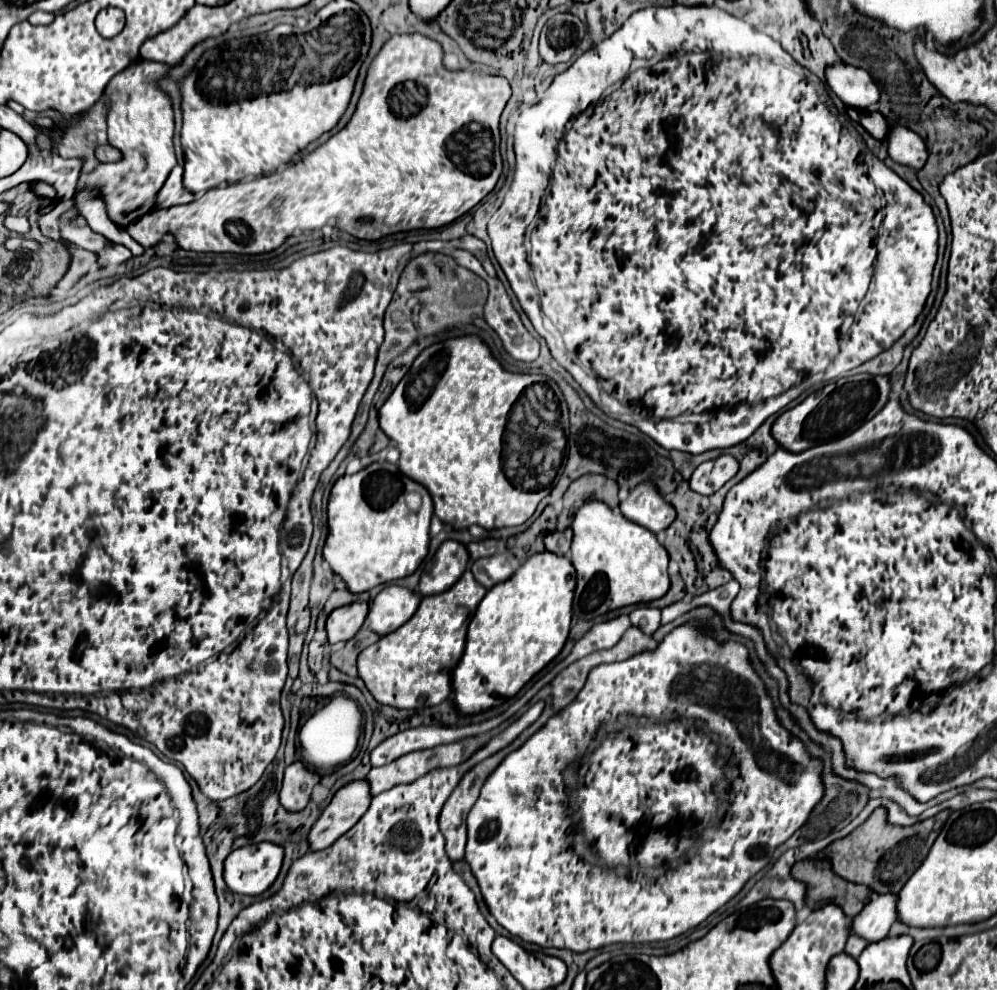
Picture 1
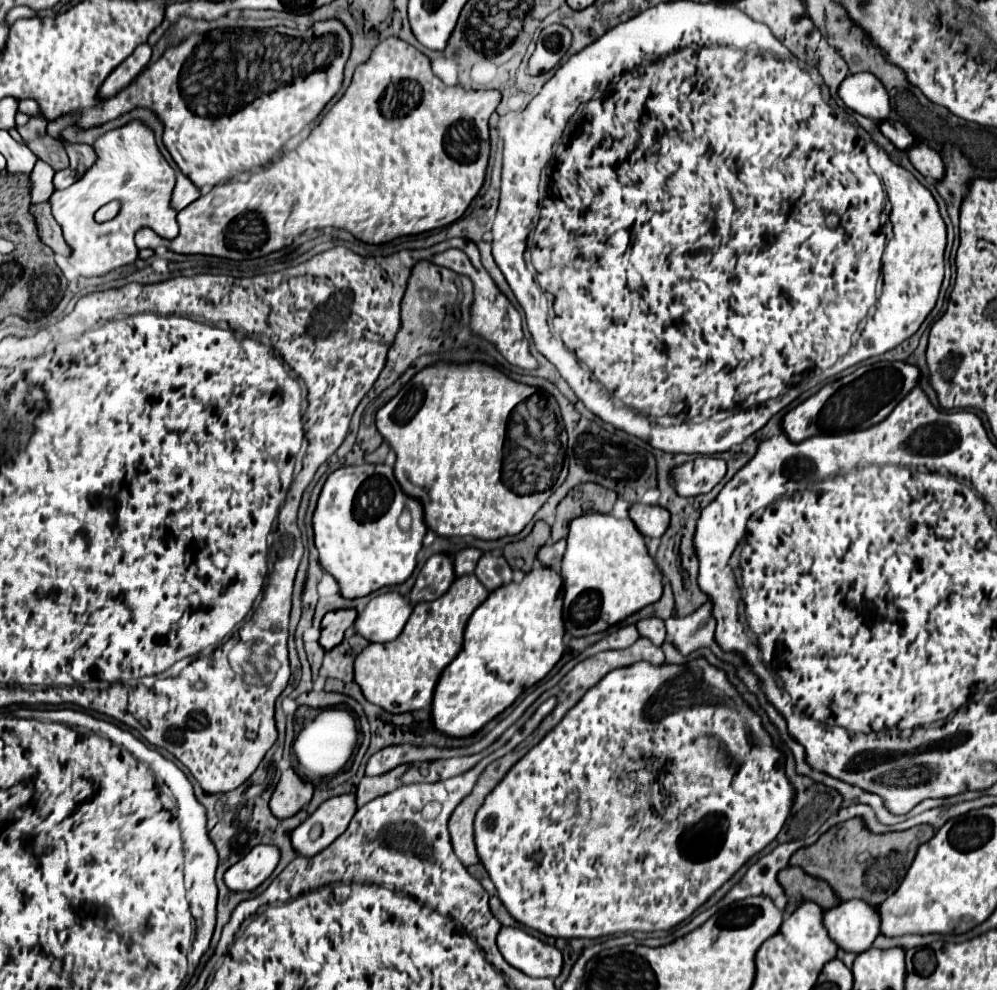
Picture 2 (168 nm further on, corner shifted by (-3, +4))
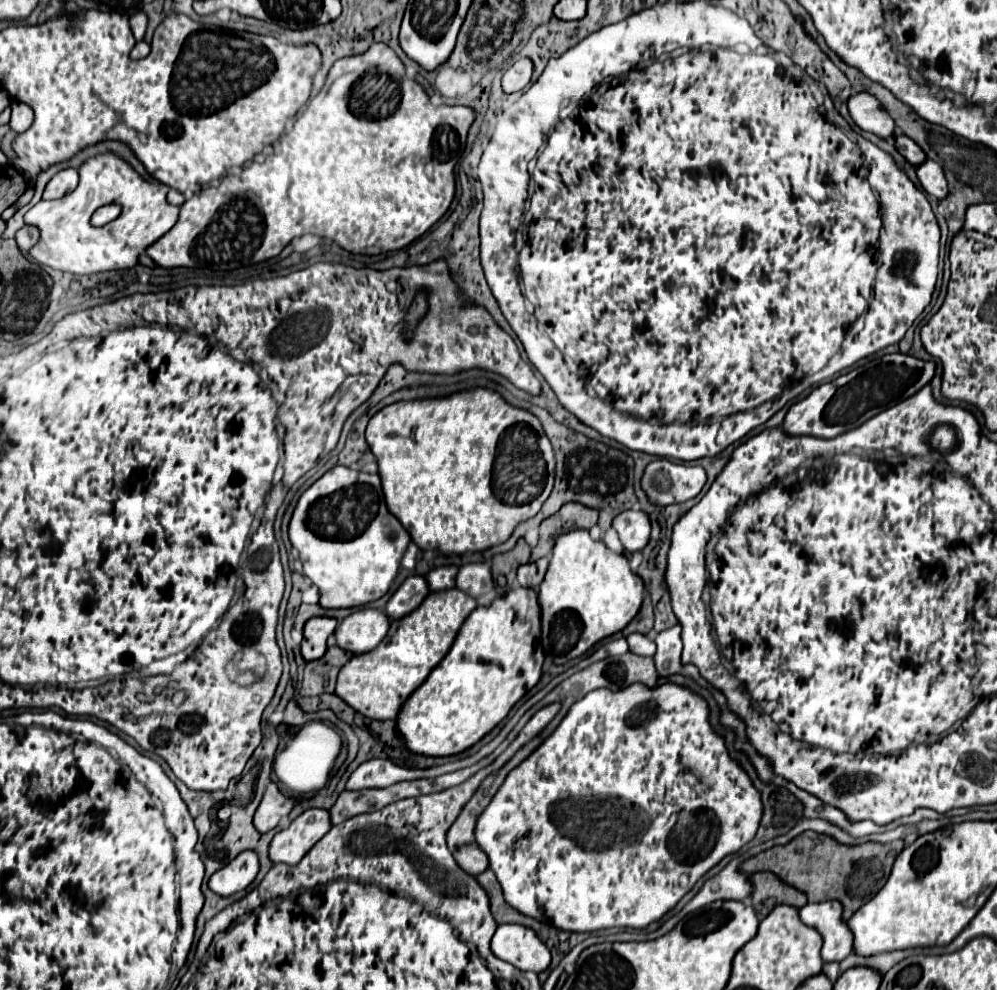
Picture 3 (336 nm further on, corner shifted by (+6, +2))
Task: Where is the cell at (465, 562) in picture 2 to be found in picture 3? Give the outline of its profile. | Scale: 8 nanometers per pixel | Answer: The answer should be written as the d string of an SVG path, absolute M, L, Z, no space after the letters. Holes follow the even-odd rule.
M445 565L445 567L437 567L427 575L429 587L431 591L443 591L443 589L451 589L455 587L455 577L457 577L457 565Z

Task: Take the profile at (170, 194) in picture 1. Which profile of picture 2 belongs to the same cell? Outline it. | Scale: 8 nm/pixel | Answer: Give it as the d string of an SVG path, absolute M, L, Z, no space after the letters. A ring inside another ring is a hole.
M180 173L176 177L176 187L174 187L174 193L172 193L172 207L176 211L182 211L184 207L188 207L198 197L200 197L200 191L196 189L196 185L190 183L190 179Z

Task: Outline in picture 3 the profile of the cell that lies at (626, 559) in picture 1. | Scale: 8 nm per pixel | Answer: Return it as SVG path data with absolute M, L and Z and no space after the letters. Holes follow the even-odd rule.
M587 529L563 533L555 541L547 575L539 585L545 669L549 663L565 665L597 641L621 631L641 609L643 593L643 579L631 571L623 553L613 553L601 539L591 539Z

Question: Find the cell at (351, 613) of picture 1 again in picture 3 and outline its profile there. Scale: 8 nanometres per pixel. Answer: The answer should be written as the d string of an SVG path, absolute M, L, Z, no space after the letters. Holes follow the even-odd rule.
M313 617L305 625L305 639L301 643L301 655L305 661L319 659L327 651L327 637L335 631L337 619L333 617Z

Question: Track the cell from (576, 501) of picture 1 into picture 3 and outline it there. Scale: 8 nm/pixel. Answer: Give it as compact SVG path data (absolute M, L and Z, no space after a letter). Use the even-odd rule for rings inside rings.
M569 501L555 515L547 517L539 527L539 543L533 547L531 561L547 557L553 549L553 541L569 529L591 529L599 519L599 511L587 505Z

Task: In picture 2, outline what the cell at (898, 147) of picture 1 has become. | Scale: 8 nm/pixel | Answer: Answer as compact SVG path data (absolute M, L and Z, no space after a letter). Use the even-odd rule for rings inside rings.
M914 145L912 149L908 149L908 157L910 157L912 165L914 165L924 177L928 177L928 179L932 179L932 181L942 179L942 171L944 171L944 167L942 167L942 157L940 157L934 149L930 149L930 147L926 147L926 145Z

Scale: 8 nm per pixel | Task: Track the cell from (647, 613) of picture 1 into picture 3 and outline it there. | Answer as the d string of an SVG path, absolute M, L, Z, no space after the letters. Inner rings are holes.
M631 633L631 635L627 635L627 643L629 643L629 651L633 651L633 653L641 653L645 657L655 655L655 641L649 635Z

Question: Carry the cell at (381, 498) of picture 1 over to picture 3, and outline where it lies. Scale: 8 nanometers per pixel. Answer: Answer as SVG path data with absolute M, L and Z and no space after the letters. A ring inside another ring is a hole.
M351 467L329 469L301 495L289 523L289 539L299 551L299 559L303 561L303 575L307 575L313 585L319 587L319 605L327 609L361 607L383 597L401 567L407 545L411 543L409 533L387 509L379 475L357 471Z

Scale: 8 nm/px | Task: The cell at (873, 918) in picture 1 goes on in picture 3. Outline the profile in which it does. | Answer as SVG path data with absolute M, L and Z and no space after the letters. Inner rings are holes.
M839 901L805 905L799 909L799 917L823 937L823 961L843 961L853 951L853 931L843 921L843 905Z

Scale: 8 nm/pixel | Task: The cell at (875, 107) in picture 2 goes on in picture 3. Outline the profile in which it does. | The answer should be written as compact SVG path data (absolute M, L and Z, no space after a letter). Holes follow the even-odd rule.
M861 91L861 93L851 95L847 99L847 107L849 107L851 119L863 131L875 133L881 139L893 137L893 119L889 117L889 113L885 113L881 103L871 93Z

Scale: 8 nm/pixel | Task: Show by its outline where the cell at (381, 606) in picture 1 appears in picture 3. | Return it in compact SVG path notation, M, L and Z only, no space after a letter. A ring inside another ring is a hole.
M359 609L345 617L337 629L337 645L351 653L367 653L375 649L387 635L391 619L379 609Z

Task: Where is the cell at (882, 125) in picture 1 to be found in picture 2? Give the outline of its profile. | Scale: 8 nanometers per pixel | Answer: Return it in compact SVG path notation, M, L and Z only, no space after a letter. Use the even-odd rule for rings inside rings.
M892 119L882 121L882 123L880 123L880 129L882 129L882 133L884 133L898 149L902 149L902 151L906 151L906 149L910 149L910 147L916 145L914 135L910 135L910 131L908 131L902 123L898 123L898 121L892 121Z

